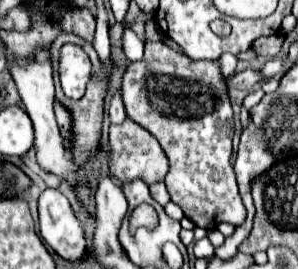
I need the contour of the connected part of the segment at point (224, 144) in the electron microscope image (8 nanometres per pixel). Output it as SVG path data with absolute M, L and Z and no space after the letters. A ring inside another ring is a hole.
M149 41L145 43L145 59L129 63L123 75L121 93L127 115L135 123L145 127L151 135L155 135L161 143L169 159L169 173L165 177L165 185L169 189L171 201L183 209L185 217L203 229L215 229L223 221L235 227L241 225L245 221L245 207L231 165L233 109L219 61L195 61L179 51L169 49L163 41Z

